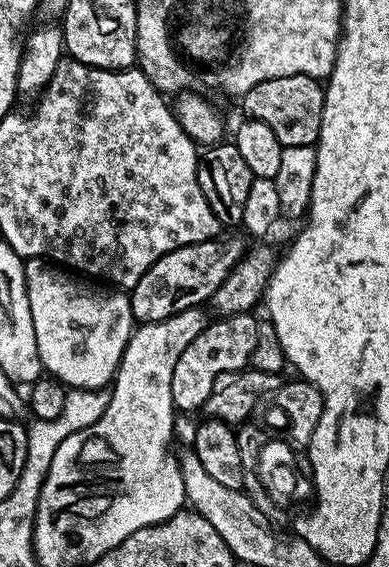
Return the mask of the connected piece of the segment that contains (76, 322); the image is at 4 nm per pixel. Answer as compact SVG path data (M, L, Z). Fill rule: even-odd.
M43 258L28 259L26 263L24 263L23 269L25 270L25 286L29 294L29 310L33 314L33 334L37 334L37 354L41 358L44 369L46 369L54 379L63 381L68 389L82 388L84 390L99 390L104 386L110 385L112 381L114 381L115 371L119 369L121 354L125 350L125 346L129 342L131 333L137 324L135 316L131 312L130 295L115 286L102 288L102 286L99 285L102 283L92 282L87 278L80 278L78 275L72 274L70 271L64 270L62 267L56 266L54 263L48 262Z

